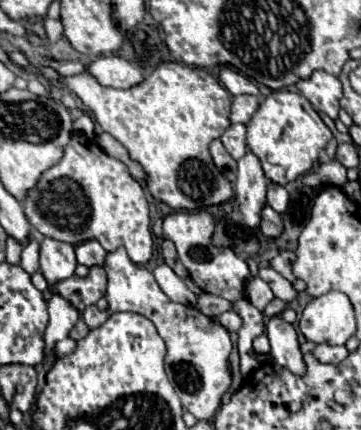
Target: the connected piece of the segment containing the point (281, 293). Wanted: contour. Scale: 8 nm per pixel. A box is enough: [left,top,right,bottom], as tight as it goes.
[259,268,297,302]

